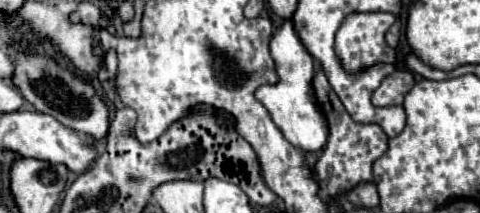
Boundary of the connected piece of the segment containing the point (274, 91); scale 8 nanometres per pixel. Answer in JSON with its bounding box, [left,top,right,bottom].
[257,20,329,152]

